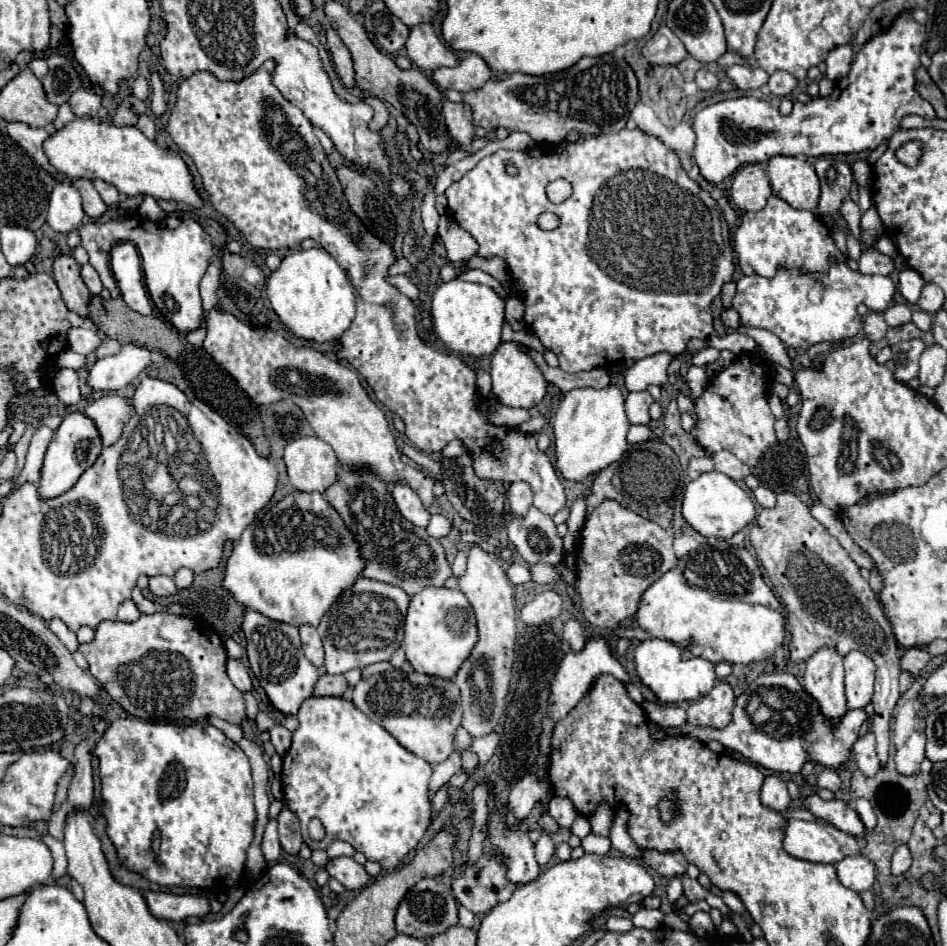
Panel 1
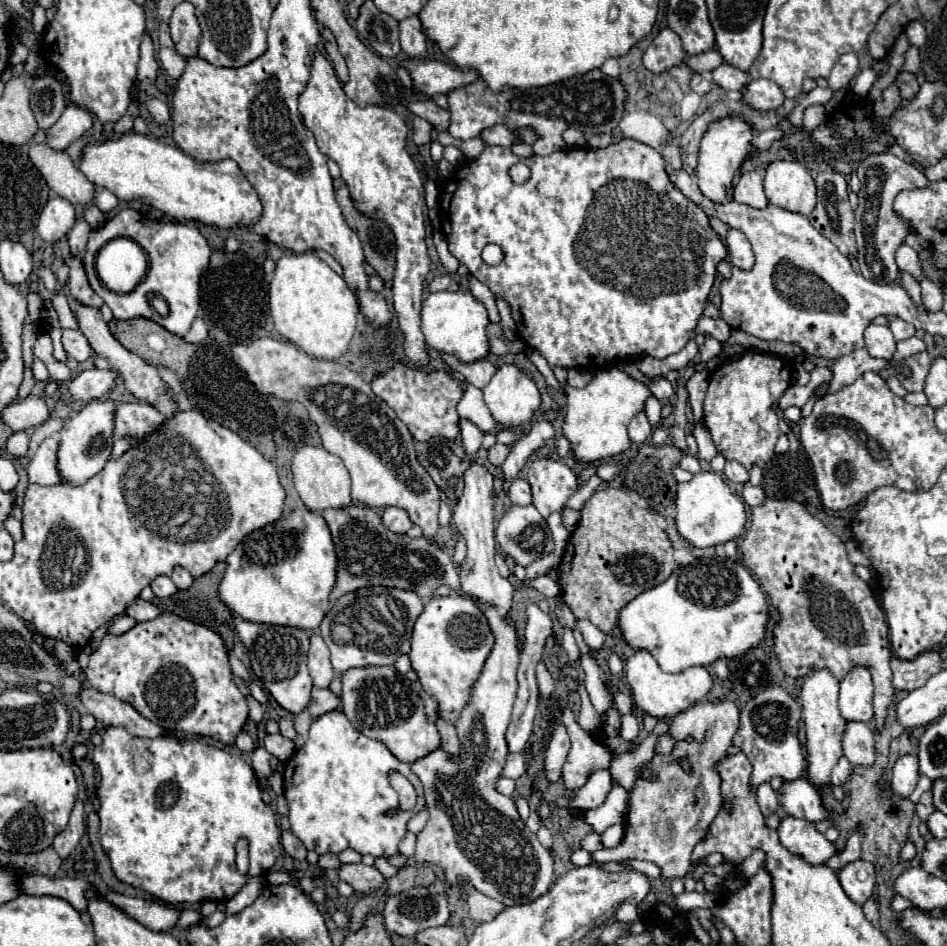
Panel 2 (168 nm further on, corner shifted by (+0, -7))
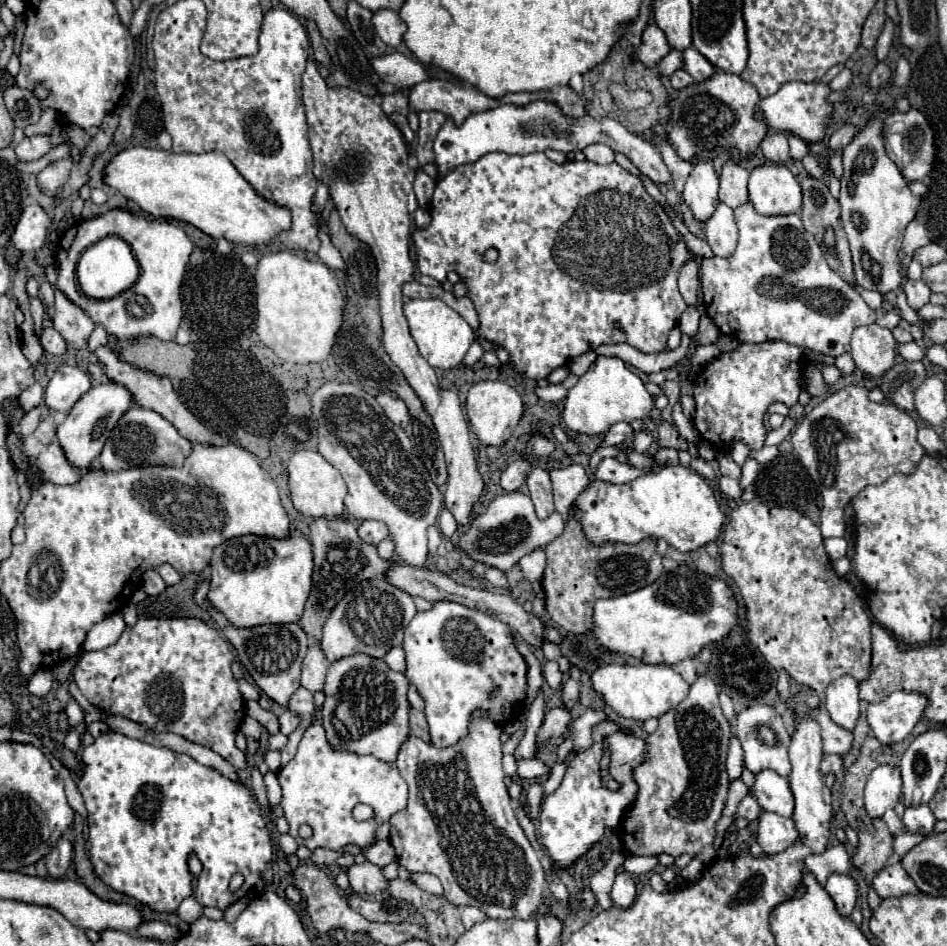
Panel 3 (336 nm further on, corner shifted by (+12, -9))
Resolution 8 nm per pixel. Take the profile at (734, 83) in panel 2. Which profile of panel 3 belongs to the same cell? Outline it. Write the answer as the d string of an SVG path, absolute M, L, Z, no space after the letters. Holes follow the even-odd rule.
M693 47L683 51L683 59L685 59L685 71L691 73L691 77L699 83L707 81L715 73L715 67Z

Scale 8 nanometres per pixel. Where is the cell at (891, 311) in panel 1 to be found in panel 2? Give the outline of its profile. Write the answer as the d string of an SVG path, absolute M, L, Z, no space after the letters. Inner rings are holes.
M895 317L895 319L891 319L889 329L893 331L895 341L903 341L903 339L909 339L909 337L913 337L913 335L915 335L915 327L913 327L911 323L903 321L903 319L897 319L897 317Z

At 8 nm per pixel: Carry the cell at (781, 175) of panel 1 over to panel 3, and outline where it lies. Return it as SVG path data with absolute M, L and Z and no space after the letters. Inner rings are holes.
M761 165L749 177L749 201L761 215L799 213L801 185L785 165Z

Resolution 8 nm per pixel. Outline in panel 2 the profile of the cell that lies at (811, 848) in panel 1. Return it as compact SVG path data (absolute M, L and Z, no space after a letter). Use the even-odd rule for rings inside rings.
M783 817L777 827L779 839L785 849L801 855L811 865L823 865L831 855L837 853L835 843L827 841L811 821Z

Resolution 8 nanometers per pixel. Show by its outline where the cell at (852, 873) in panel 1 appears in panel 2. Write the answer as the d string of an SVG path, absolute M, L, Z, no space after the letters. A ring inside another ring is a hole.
M853 861L845 865L839 873L839 883L847 897L859 905L863 905L875 889L875 869L869 861Z

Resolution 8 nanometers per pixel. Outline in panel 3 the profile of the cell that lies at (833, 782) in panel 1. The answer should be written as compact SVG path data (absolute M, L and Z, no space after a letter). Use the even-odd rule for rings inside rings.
M825 755L823 763L821 763L821 771L825 775L829 775L829 773L837 775L837 773L841 773L843 771L843 759L839 755Z

